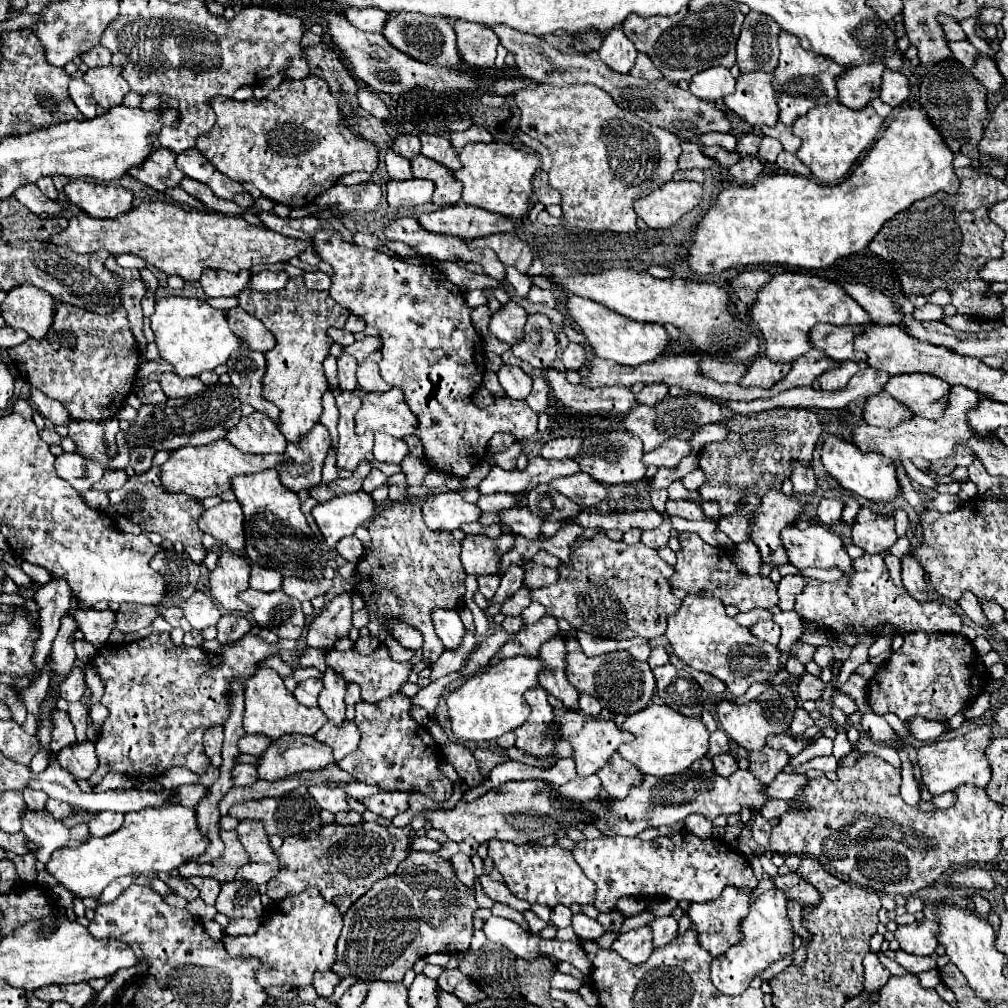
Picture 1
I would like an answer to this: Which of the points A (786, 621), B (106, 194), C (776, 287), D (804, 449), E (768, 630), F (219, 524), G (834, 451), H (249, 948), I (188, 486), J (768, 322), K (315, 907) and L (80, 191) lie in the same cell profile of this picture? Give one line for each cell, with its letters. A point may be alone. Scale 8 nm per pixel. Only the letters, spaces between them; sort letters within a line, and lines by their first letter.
A
B L
C J
D
E
F
G
H K
I

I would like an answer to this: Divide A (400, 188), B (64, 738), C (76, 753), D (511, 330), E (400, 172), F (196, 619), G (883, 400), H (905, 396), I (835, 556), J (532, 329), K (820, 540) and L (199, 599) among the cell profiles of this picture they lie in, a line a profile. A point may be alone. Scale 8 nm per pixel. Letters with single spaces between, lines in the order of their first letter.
A
B
C
D
E
F L
G
H
I K
J

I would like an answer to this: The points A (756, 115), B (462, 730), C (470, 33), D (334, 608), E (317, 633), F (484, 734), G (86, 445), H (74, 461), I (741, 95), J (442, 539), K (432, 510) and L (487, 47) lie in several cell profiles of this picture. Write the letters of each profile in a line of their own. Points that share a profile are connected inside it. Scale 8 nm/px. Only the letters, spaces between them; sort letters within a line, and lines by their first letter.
A I
B F
C L
D E
G
H
J
K

